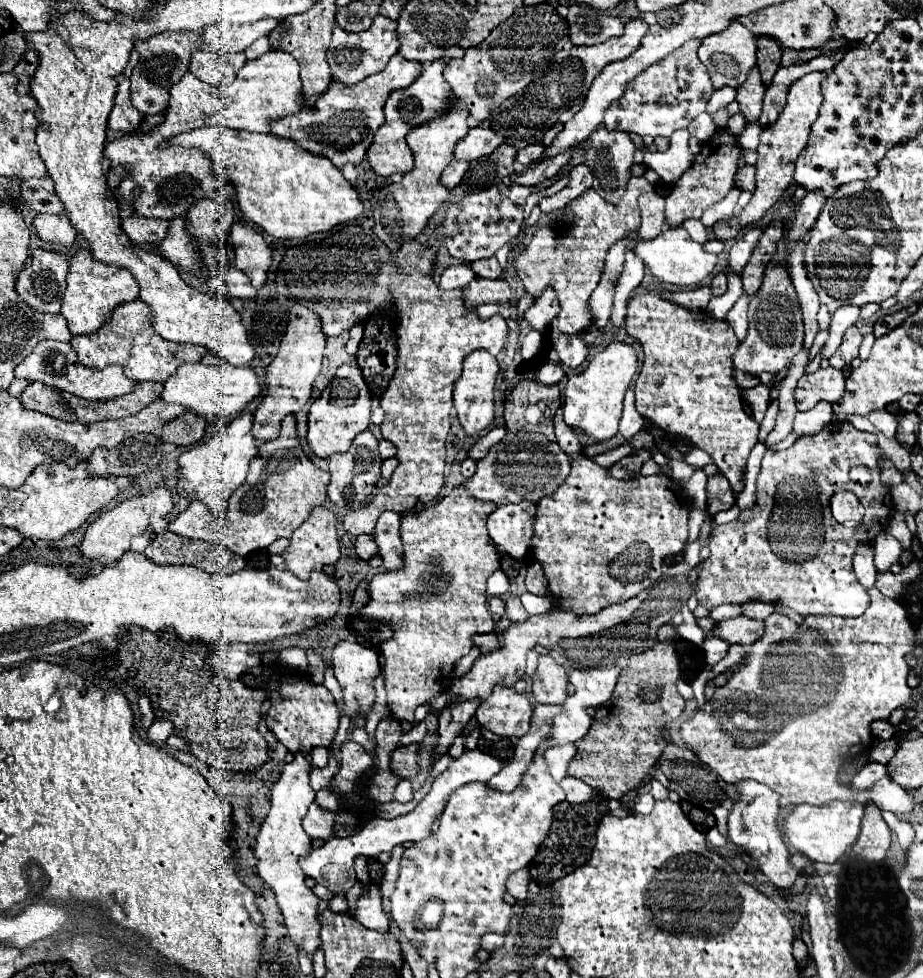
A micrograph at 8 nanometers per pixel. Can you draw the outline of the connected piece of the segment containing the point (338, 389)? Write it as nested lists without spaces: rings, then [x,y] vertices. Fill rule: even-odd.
[[[343,364],[335,378],[329,382],[329,386],[323,390],[321,398],[317,398],[309,408],[309,432],[307,442],[315,456],[329,458],[337,452],[349,450],[353,444],[353,438],[363,432],[371,420],[371,392],[365,386],[361,370],[357,370],[355,364]]]

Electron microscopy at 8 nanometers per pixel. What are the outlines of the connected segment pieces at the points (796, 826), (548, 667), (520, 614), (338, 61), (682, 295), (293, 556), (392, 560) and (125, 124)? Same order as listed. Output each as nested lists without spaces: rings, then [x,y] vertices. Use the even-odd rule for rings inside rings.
[[[833,802],[827,806],[801,804],[793,808],[789,818],[783,822],[783,830],[787,832],[787,842],[795,850],[805,854],[809,860],[835,864],[857,842],[863,814],[865,814],[865,808],[859,802]]]
[[[549,654],[539,656],[537,672],[533,674],[533,698],[541,704],[563,704],[567,698],[569,676],[563,666],[559,666]]]
[[[517,596],[507,598],[505,606],[507,606],[507,614],[505,614],[505,616],[507,616],[511,622],[525,622],[525,620],[529,618],[529,614],[525,612],[525,608],[521,606],[521,600],[519,600]]]
[[[381,14],[375,16],[373,24],[369,30],[353,34],[343,30],[339,24],[333,26],[333,38],[331,38],[331,46],[327,50],[327,62],[331,68],[331,78],[339,80],[345,86],[353,86],[361,80],[365,80],[371,74],[381,72],[389,58],[393,54],[397,54],[399,50],[399,40],[397,40],[397,20],[389,20]]]
[[[701,286],[701,288],[695,288],[695,290],[681,290],[681,292],[667,292],[667,290],[661,290],[661,296],[673,304],[679,304],[687,310],[693,310],[693,312],[701,312],[707,308],[709,300],[711,300],[711,288],[707,286]]]
[[[319,506],[313,514],[293,532],[291,544],[283,552],[285,568],[293,572],[301,580],[309,580],[313,570],[321,570],[327,564],[335,564],[339,560],[339,538],[337,538],[337,518],[331,510]]]
[[[395,512],[381,514],[375,530],[375,542],[379,546],[385,570],[403,568],[403,547],[400,536],[401,517]]]
[[[117,76],[117,94],[115,94],[115,106],[109,114],[107,128],[113,132],[133,132],[139,128],[143,114],[133,110],[129,102],[129,80],[125,76]]]

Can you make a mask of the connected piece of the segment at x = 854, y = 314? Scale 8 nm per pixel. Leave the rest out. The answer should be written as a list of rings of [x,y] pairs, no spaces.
[[[841,306],[833,318],[831,318],[831,326],[829,326],[829,338],[821,350],[821,358],[831,358],[833,352],[837,352],[841,338],[845,334],[845,330],[849,326],[853,326],[859,320],[859,308],[857,306]]]

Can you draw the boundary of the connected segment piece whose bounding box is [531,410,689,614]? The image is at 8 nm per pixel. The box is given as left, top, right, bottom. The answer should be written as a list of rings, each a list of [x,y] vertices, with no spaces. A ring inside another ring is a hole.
[[[563,410],[555,412],[555,436],[559,446],[571,456],[571,474],[565,484],[559,486],[559,490],[555,490],[551,496],[545,496],[537,504],[535,536],[531,548],[535,560],[543,566],[543,572],[549,580],[549,594],[557,608],[573,610],[577,614],[599,612],[609,604],[619,604],[637,596],[641,590],[649,588],[661,578],[663,560],[669,554],[681,552],[687,542],[689,502],[683,496],[685,490],[681,484],[675,484],[667,476],[655,474],[645,478],[635,476],[631,480],[617,480],[607,468],[583,458],[577,436],[563,422]]]

